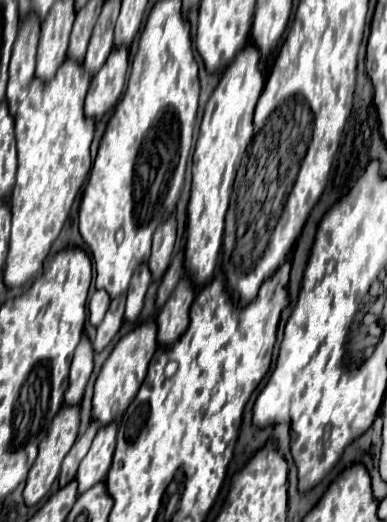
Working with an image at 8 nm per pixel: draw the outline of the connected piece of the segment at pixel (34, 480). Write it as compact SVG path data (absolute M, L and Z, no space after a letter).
M66 404L52 420L48 436L38 446L38 458L28 472L28 480L24 488L24 500L28 506L34 506L38 500L42 500L48 494L52 482L60 472L60 464L64 456L68 454L68 450L76 440L78 422L80 422L80 408Z

